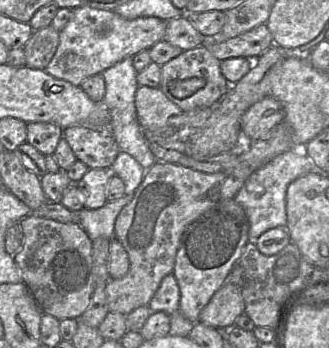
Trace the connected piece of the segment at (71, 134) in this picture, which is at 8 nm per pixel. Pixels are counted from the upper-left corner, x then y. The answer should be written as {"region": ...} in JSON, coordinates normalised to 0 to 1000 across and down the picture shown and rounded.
{"region":[[[225,359],[191,371],[188,394],[231,454],[271,483],[331,486],[365,437],[353,402],[322,374]]]}

